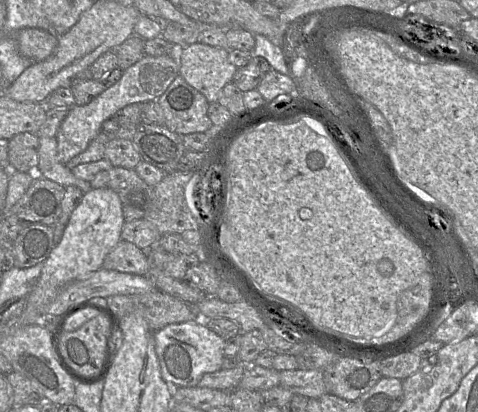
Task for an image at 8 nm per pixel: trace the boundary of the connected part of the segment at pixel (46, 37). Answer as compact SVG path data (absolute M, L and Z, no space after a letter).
M25 28L17 33L17 42L21 55L32 62L39 62L52 55L57 47L58 36L38 28Z

